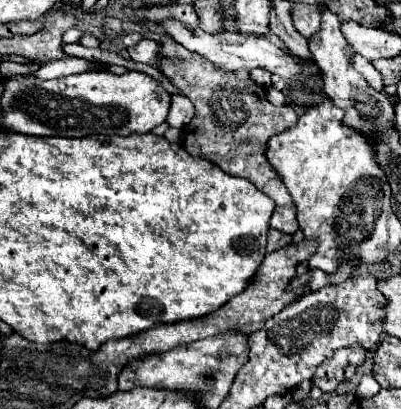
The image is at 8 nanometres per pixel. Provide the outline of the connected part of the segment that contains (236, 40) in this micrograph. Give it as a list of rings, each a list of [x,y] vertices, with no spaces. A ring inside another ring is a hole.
[[[162,19],[158,21],[158,25],[166,31],[166,35],[170,35],[176,43],[184,45],[186,49],[194,51],[194,53],[200,53],[204,57],[208,57],[210,61],[214,61],[216,65],[224,67],[224,69],[266,69],[270,73],[276,73],[280,75],[282,79],[292,79],[294,75],[310,75],[314,77],[318,73],[316,65],[308,65],[308,67],[302,67],[298,63],[294,63],[292,57],[288,57],[282,49],[278,49],[276,43],[272,43],[268,37],[248,37],[248,35],[240,35],[240,33],[230,33],[230,31],[224,31],[220,35],[210,35],[210,33],[204,33],[200,27],[194,27],[194,25],[188,25],[188,23],[182,23],[178,19]]]

